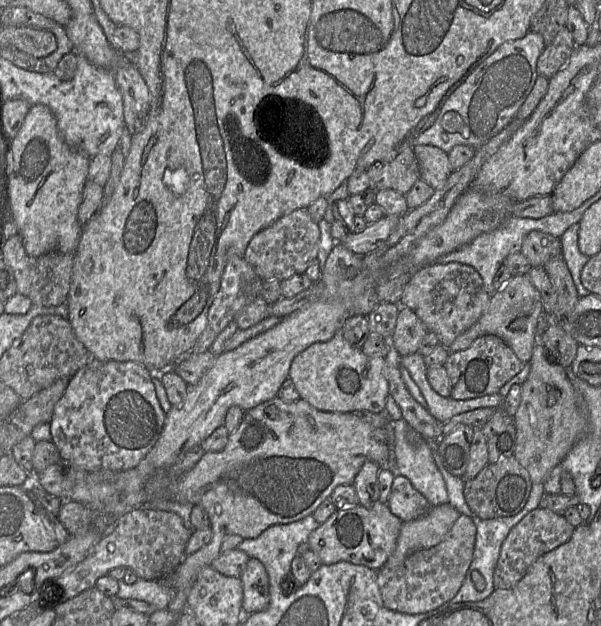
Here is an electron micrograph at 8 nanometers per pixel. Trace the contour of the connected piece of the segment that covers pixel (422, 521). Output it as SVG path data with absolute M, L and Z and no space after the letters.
M448 502L430 509L422 516L401 524L396 547L384 566L397 567L411 553L439 544L460 513Z

